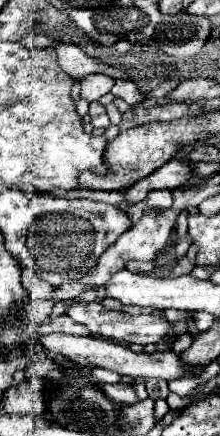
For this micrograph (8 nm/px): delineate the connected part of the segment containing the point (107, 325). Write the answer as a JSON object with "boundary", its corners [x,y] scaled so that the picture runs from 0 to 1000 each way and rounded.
{"boundary":[[[427,690],[427,695],[336,695],[309,709],[309,727],[327,727],[345,741],[391,745],[418,759],[418,768],[518,778],[536,787],[627,787],[627,791],[727,787],[736,778],[764,778],[782,755],[791,755],[791,745],[745,727],[718,727],[718,722],[600,727],[600,722],[573,722],[573,718],[545,718],[545,713],[482,713],[445,690]]]}

